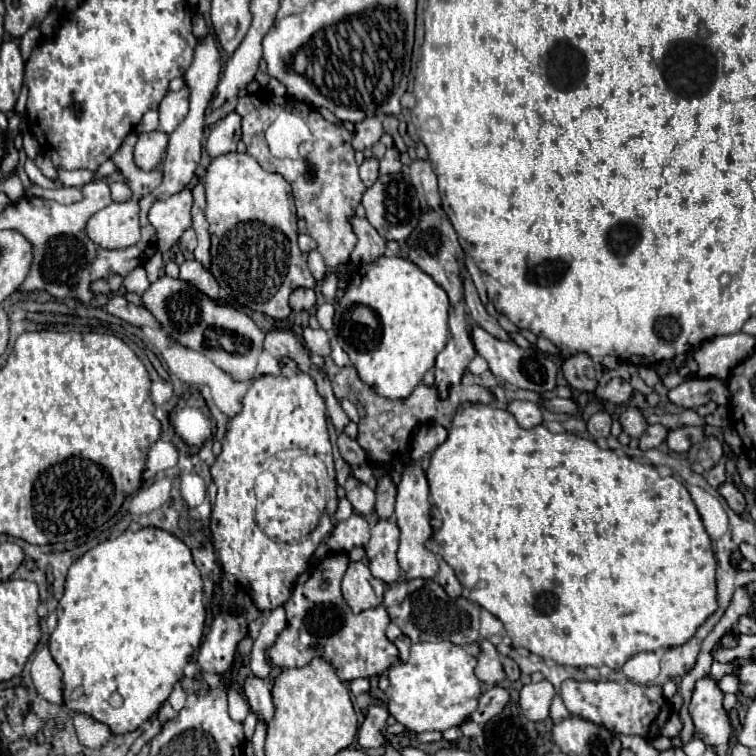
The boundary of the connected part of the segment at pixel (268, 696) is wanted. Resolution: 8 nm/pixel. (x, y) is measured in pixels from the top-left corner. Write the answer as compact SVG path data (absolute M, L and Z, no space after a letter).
M250 675L244 681L244 693L246 693L246 699L248 699L252 711L268 723L270 717L274 715L274 705L272 705L272 693L266 687L266 683L262 679Z

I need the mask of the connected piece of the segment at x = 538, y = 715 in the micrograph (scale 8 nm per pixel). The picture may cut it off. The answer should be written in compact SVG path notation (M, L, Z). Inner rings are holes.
M548 681L524 685L520 691L520 707L522 707L524 717L532 721L544 721L548 717L548 709L550 709L554 693L556 691L552 683Z

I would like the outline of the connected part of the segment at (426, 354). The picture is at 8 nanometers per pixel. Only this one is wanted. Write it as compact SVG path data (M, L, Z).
M378 257L374 263L358 267L348 281L346 293L338 303L336 329L338 343L350 355L360 379L388 399L404 399L422 381L422 375L434 367L436 355L448 341L448 295L418 265L402 257Z

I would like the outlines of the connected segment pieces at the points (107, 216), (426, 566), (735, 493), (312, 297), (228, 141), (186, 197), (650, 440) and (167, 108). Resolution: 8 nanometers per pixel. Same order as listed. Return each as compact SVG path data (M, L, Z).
M116 203L94 213L86 223L86 233L104 249L122 249L140 241L140 229L116 229Z
M408 465L408 469L402 475L402 481L398 483L398 497L396 497L396 523L400 527L400 547L398 547L398 563L400 569L406 573L406 579L432 579L438 571L438 561L432 551L426 551L424 541L432 535L430 527L430 509L428 503L428 483L424 477L424 471L416 465Z
M724 483L718 487L718 493L726 499L726 503L730 505L730 509L736 513L736 515L742 515L744 509L746 509L746 501L744 501L744 495L732 485L732 483Z
M298 287L298 289L294 289L292 295L290 295L290 307L292 307L292 311L312 309L314 303L316 303L316 293L314 293L314 289Z
M232 111L224 119L220 119L210 129L210 135L206 139L206 151L210 153L210 157L236 151L236 143L242 135L240 127L242 127L242 117L236 111Z
M186 187L168 199L156 201L148 211L148 219L158 235L160 253L166 253L172 245L176 245L182 233L188 227L192 227L190 207L192 207L192 193Z
M650 425L650 427L644 431L644 435L640 437L640 445L638 445L638 447L640 447L642 451L656 449L656 447L660 447L660 445L664 443L666 433L668 433L666 427L662 427L662 425Z
M182 87L180 91L168 91L158 111L160 111L158 131L170 135L184 121L188 113L188 87Z

